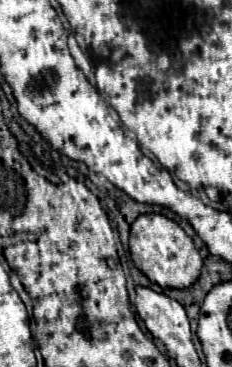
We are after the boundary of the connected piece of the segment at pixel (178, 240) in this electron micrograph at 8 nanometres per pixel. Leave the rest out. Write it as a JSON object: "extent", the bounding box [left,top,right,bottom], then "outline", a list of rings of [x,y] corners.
{"extent":[130,214,202,288],"outline":[[[140,214],[130,226],[130,256],[134,266],[162,288],[188,288],[192,286],[202,270],[202,258],[192,238],[164,214]]]}

